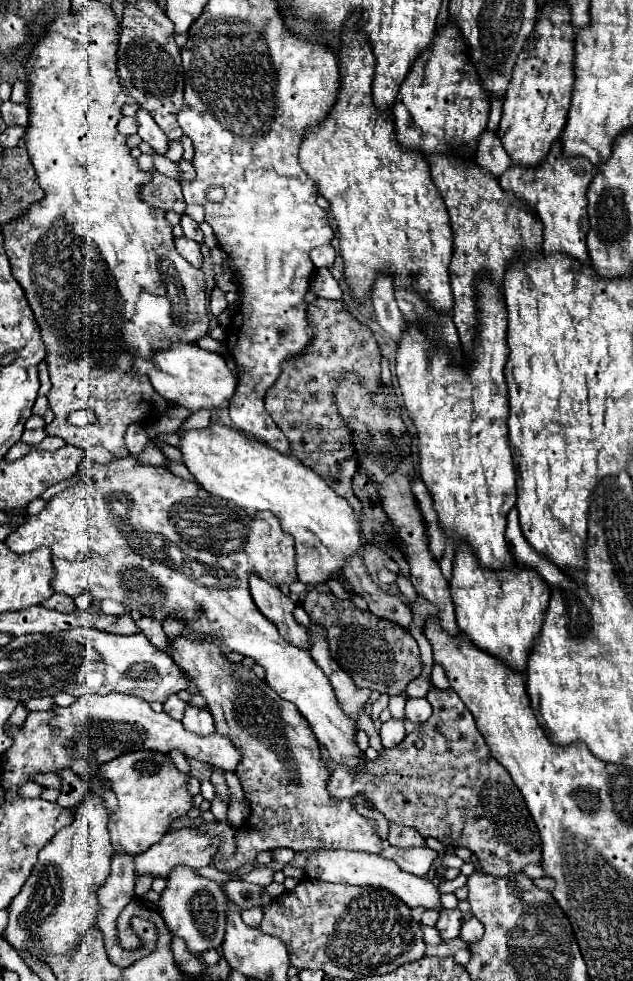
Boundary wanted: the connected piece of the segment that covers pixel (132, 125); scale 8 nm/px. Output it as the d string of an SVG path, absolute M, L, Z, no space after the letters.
M121 118L117 128L119 128L119 132L121 132L123 136L137 134L137 118Z

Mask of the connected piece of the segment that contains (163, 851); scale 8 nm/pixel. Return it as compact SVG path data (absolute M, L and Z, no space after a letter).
M181 828L177 832L167 832L161 842L153 844L147 852L135 856L137 874L153 874L155 878L167 878L167 874L177 866L185 864L191 868L203 868L211 864L213 850L217 848L217 838L213 834L201 834L201 830Z

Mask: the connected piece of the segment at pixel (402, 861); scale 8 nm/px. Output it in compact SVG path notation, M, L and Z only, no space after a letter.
M387 846L381 852L383 858L391 858L399 864L401 870L411 872L415 876L427 876L433 860L439 856L435 850L427 848L427 846L419 846L419 848L395 848L395 846Z

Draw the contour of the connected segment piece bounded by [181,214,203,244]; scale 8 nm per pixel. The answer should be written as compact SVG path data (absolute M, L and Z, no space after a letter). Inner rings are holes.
M183 214L183 218L181 218L181 228L183 228L187 238L203 244L203 232L199 230L199 224L195 220L191 220L187 214Z

